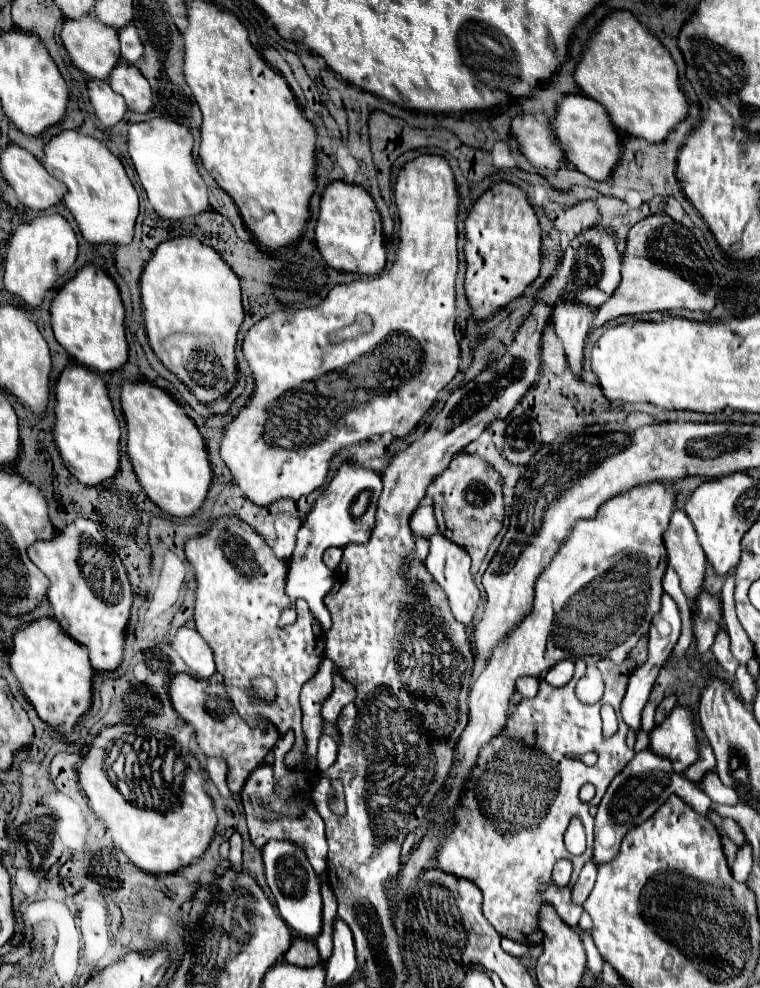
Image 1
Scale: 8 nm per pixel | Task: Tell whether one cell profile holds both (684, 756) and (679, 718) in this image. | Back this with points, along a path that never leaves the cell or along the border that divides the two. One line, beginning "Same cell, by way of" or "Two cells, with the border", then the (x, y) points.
Same cell, by way of (683, 737)

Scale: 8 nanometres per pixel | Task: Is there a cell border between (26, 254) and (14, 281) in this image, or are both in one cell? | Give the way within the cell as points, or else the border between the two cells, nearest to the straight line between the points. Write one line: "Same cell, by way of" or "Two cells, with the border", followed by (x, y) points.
Same cell, by way of (13, 266)

